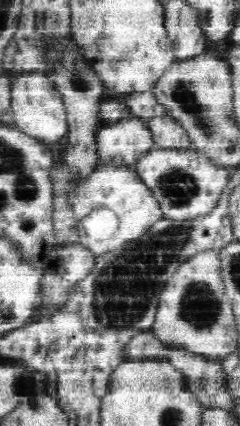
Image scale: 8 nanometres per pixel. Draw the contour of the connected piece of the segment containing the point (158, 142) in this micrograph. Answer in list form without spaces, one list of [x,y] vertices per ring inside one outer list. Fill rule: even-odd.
[[[170,115],[151,118],[149,126],[153,131],[156,148],[188,149],[192,145],[187,129]]]

